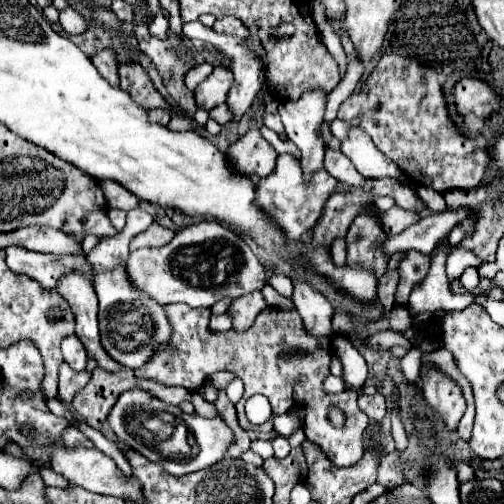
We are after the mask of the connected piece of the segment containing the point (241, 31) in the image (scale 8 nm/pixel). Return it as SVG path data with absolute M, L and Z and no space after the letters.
M227 16L227 18L221 18L221 22L217 20L215 24L213 24L213 30L217 32L217 34L225 34L225 36L247 36L247 30L245 30L245 26L243 26L243 22L239 22L237 18L233 18L233 16Z

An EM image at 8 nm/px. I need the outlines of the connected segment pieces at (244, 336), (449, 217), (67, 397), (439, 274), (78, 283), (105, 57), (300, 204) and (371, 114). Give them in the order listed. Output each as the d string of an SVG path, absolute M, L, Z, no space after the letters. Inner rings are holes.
M167 304L165 306L165 314L169 316L169 322L173 324L173 336L169 340L169 350L157 350L153 354L153 360L149 360L149 364L141 366L139 370L135 370L135 376L143 378L143 380L155 380L161 382L165 386L183 386L191 392L195 392L197 388L203 386L203 382L207 380L209 374L217 372L217 370L229 370L235 376L239 376L243 380L245 391L242 398L235 405L239 424L243 430L247 432L257 432L257 434L269 434L273 430L273 420L267 420L261 426L253 426L245 413L245 403L253 394L263 394L269 398L271 408L273 408L273 416L283 414L289 408L295 406L303 406L307 416L305 416L305 434L307 440L311 440L313 444L317 444L325 454L329 454L329 460L333 460L333 464L337 466L349 466L349 464L357 464L357 460L361 460L363 456L363 442L361 442L361 434L369 424L369 418L357 408L357 396L359 392L341 392L341 394L325 394L321 388L323 378L329 374L329 344L331 340L327 336L309 336L309 332L305 332L303 320L297 312L285 312L279 308L268 306L257 316L257 320L253 322L253 328L245 330L245 332L213 332L209 328L209 318L211 318L211 310L207 308L189 308L187 304ZM335 404L339 406L345 416L347 422L343 428L335 428L329 424L327 420L327 408Z
M457 208L457 212L441 212L441 214L429 214L403 230L401 234L387 236L381 244L381 250L387 256L393 256L395 252L405 252L405 250L419 250L423 254L429 254L433 246L449 236L455 224L463 222L469 218L469 208Z
M61 364L59 370L59 400L65 404L71 404L73 396L89 382L89 372L73 372L67 364Z
M439 250L439 254L431 260L431 270L427 278L423 280L421 288L413 290L409 296L409 314L425 314L435 310L463 310L467 308L475 298L471 294L451 294L447 288L447 274L445 274L445 250Z
M71 272L61 278L56 289L71 304L71 310L77 320L75 334L85 344L89 360L95 360L97 366L105 368L107 372L121 372L121 364L109 360L109 356L105 356L105 348L101 348L97 328L97 294L93 290L91 280L81 272Z
M103 48L103 50L99 50L99 52L93 56L93 60L95 60L95 68L99 70L99 74L101 74L111 86L119 86L119 74L117 74L119 62L117 62L115 50Z
M281 154L277 156L273 174L257 182L257 204L261 204L261 208L265 208L265 212L269 212L269 216L281 224L281 228L285 228L285 236L289 236L289 240L301 240L301 236L317 224L319 216L323 214L325 200L333 192L335 184L337 180L327 170L319 170L309 182L303 182L299 160L295 160L291 154Z
M385 54L365 80L367 92L353 92L337 112L339 120L359 120L357 128L367 132L387 158L413 182L431 186L445 194L449 190L473 190L485 176L489 154L485 146L467 140L447 116L445 98L437 72L421 68L417 60Z

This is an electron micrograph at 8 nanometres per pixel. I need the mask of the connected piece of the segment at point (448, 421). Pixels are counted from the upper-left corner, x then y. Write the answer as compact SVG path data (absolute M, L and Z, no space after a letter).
M431 366L423 374L421 384L423 384L423 394L429 408L439 414L439 420L445 424L449 432L455 432L465 412L465 400L463 400L461 388Z

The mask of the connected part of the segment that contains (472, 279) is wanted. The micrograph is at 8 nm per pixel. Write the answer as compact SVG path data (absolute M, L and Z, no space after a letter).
M473 267L467 268L460 277L462 285L468 290L475 288L479 283L479 279L478 270Z

